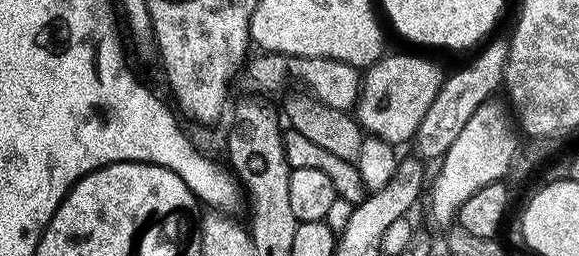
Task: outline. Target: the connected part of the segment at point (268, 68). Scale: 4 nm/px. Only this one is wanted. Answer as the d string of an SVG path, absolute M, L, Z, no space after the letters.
M258 54L245 65L244 73L250 79L252 87L260 92L282 92L286 83L290 80L290 74L294 75L308 91L313 99L321 105L329 108L349 109L355 103L359 95L360 72L350 64L345 64L332 58L320 58L319 56L299 56L290 63L289 57L281 54Z

